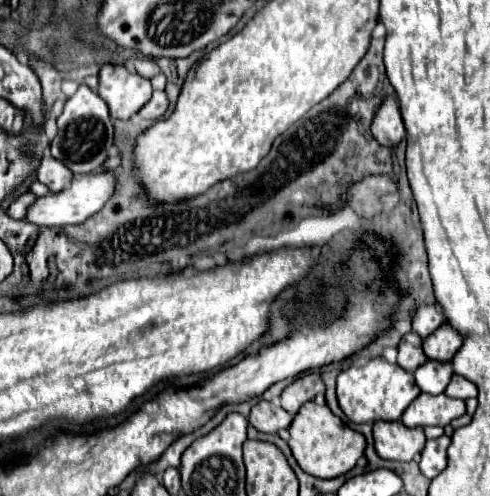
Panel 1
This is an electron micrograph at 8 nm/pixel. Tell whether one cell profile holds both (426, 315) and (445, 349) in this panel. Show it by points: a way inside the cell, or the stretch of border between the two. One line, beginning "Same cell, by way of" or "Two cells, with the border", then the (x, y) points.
Two cells, with the border (423, 339), (430, 336), (432, 332), (435, 332), (439, 327), (442, 327), (442, 324), (445, 324), (446, 322)

